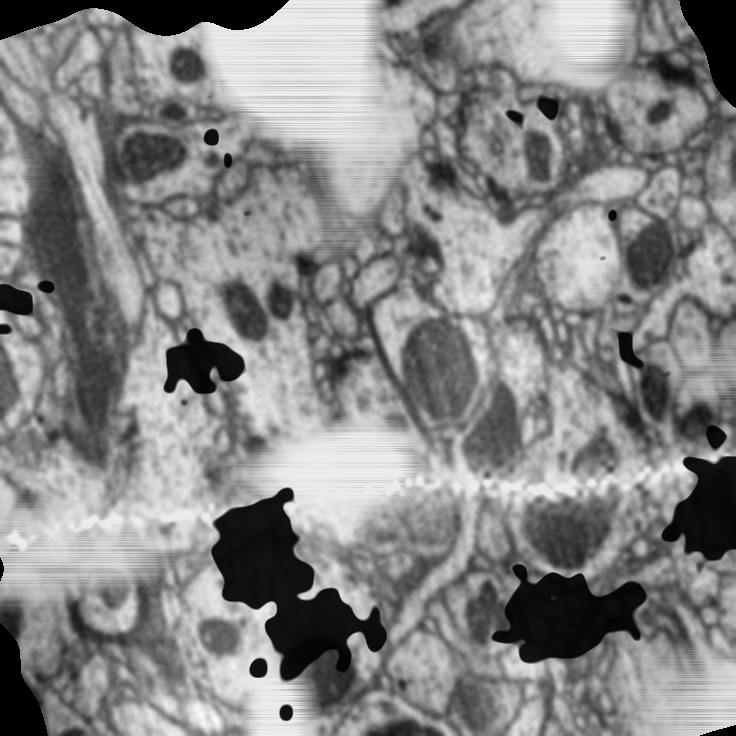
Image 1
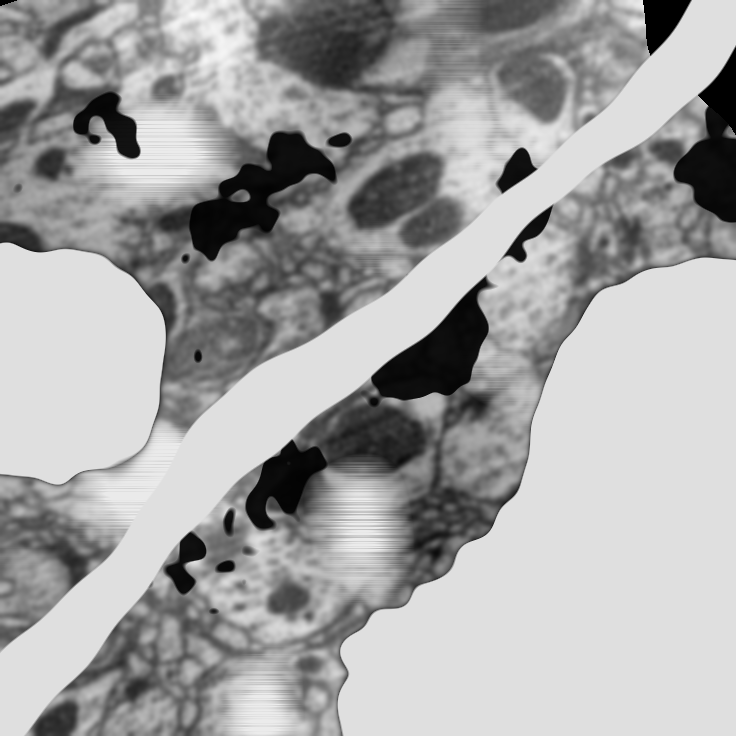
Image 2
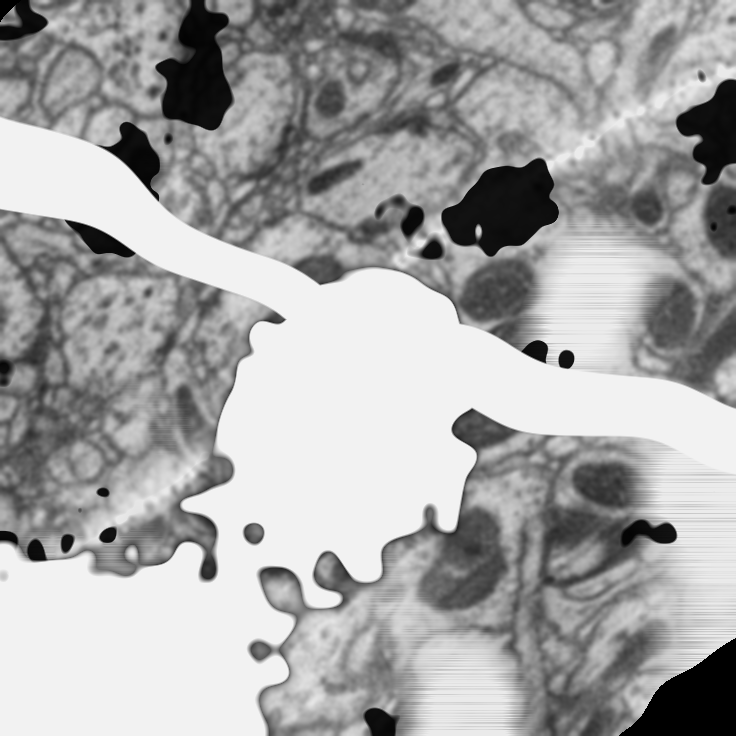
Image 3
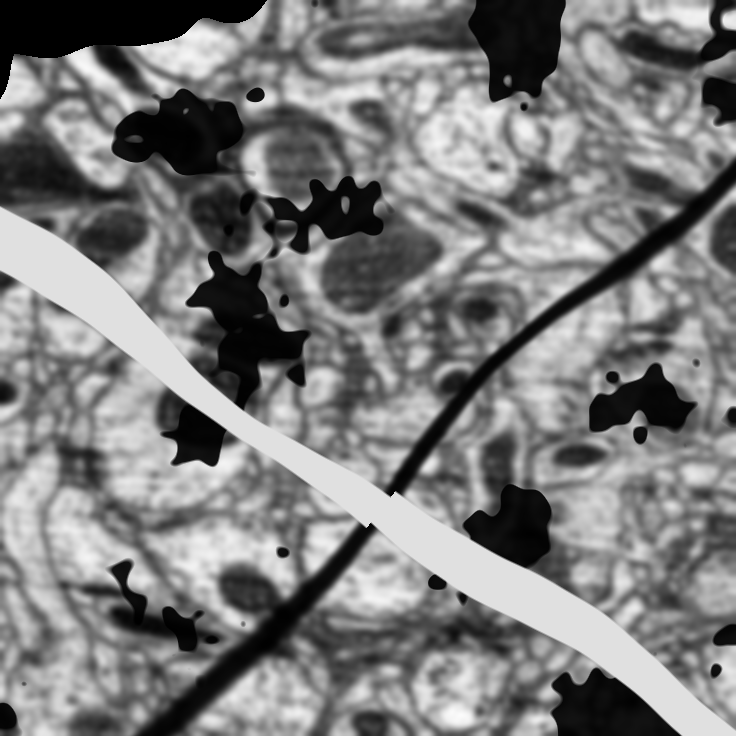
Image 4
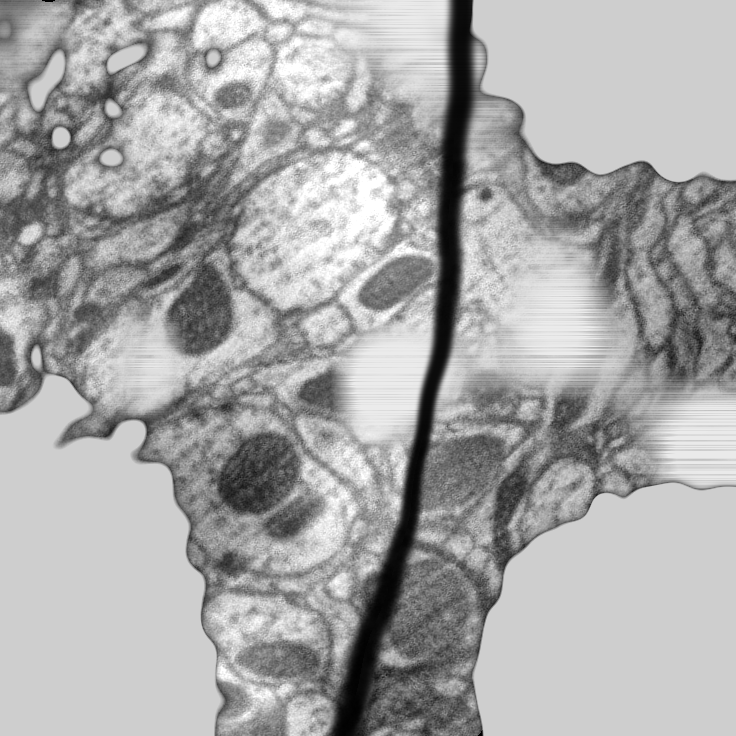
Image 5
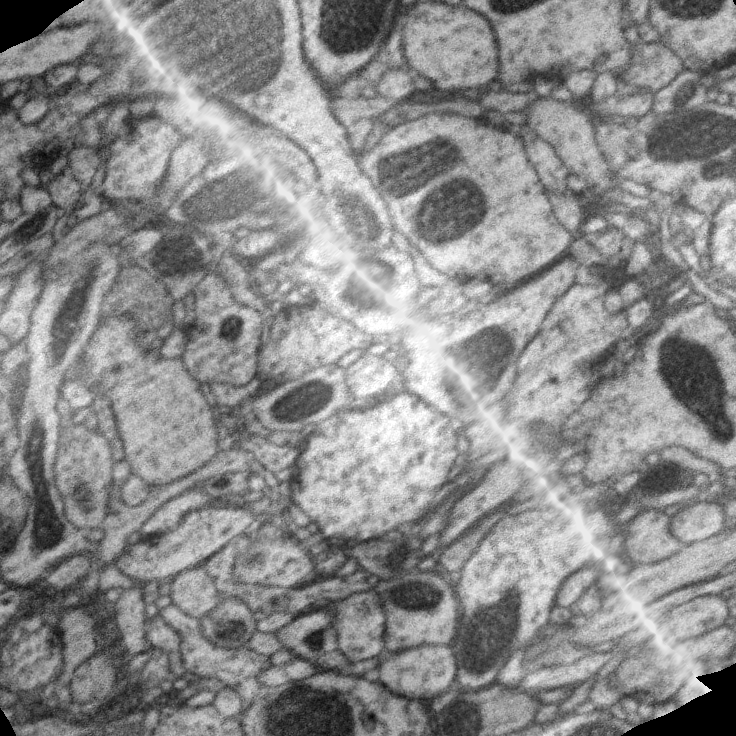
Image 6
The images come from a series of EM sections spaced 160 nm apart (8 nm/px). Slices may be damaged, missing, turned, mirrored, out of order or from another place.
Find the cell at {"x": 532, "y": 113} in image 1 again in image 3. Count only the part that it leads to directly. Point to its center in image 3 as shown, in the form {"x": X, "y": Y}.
{"x": 336, "y": 101}

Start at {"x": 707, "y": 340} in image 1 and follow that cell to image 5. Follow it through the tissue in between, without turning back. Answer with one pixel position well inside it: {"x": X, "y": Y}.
{"x": 222, "y": 22}

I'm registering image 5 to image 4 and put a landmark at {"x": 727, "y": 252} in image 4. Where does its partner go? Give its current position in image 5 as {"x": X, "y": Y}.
{"x": 735, "y": 246}

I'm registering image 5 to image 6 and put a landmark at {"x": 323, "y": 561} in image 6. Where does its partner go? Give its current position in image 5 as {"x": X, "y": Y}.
{"x": 354, "y": 123}

